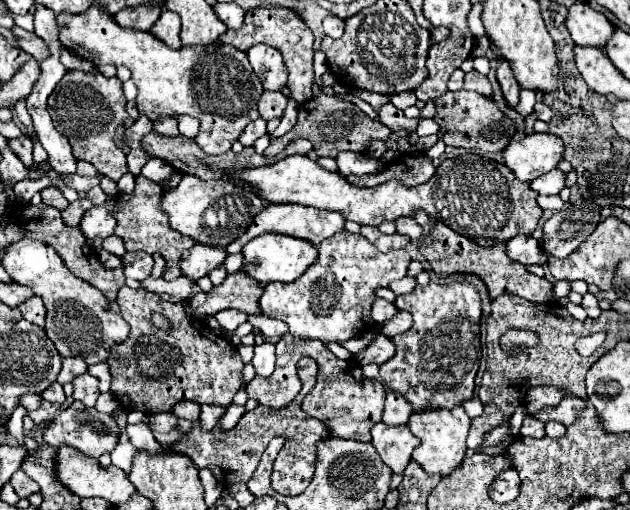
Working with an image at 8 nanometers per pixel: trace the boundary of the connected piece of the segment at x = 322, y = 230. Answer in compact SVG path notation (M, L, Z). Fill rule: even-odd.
M266 205L264 211L260 211L260 215L256 215L256 219L250 223L246 233L226 247L226 255L240 253L240 247L244 243L264 233L280 233L280 235L292 235L296 239L308 239L308 243L318 247L324 239L332 237L342 229L344 229L344 217L336 211L320 211L314 207L300 207L300 205Z

